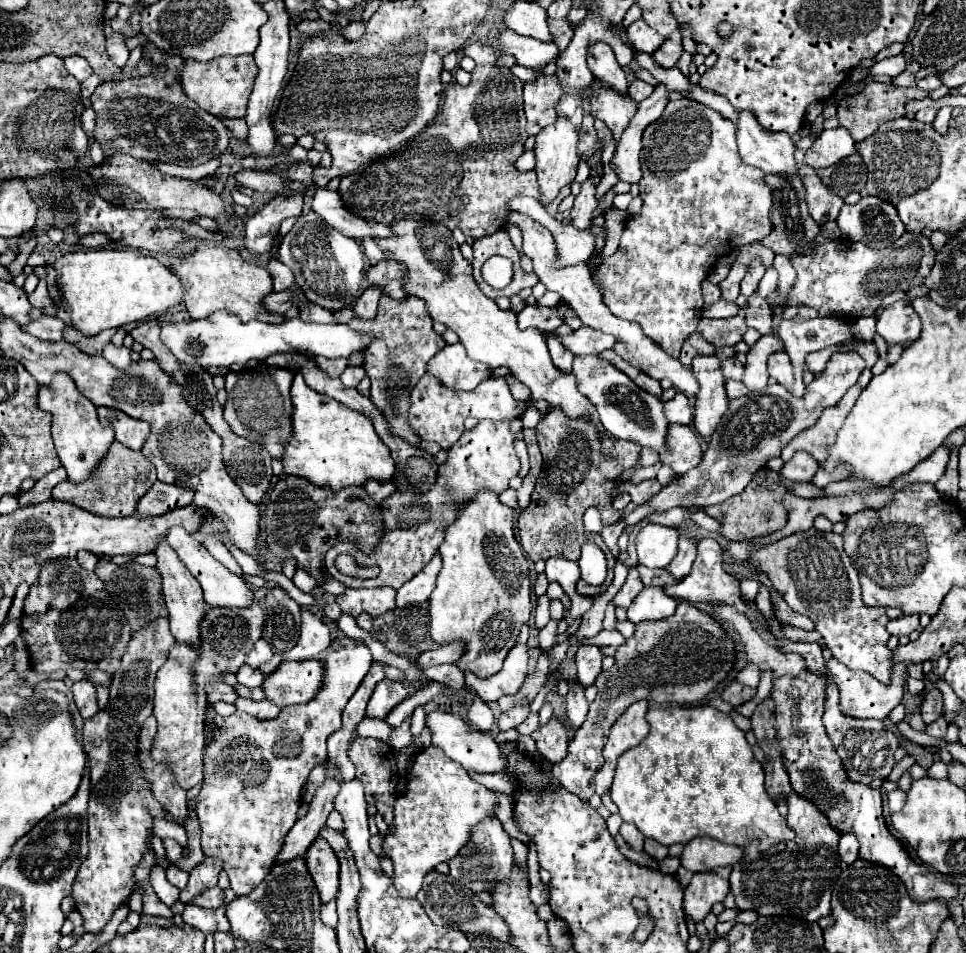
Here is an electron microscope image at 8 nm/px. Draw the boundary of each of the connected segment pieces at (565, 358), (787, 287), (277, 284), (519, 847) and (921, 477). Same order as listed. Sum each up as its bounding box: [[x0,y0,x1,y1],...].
[[548,336,574,370],[774,254,796,300],[266,256,294,292],[512,838,528,874],[892,446,948,488]]

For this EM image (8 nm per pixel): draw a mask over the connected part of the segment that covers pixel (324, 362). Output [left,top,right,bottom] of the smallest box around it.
[314,358,346,378]

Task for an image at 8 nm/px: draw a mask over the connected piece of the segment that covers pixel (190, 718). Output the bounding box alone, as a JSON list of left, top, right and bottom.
[154,598,264,790]

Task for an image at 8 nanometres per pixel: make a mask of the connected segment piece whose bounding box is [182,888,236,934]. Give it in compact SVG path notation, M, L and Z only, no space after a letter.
M226 888L224 894L226 894L224 904L218 906L218 908L206 910L206 908L198 908L198 906L188 904L186 910L182 912L184 922L188 922L192 928L196 928L196 930L200 930L200 932L204 932L204 934L212 934L212 932L216 932L216 930L228 932L228 930L230 930L230 922L228 922L228 918L226 918L226 906L236 898L236 894L234 894L234 890L230 890L230 888Z

